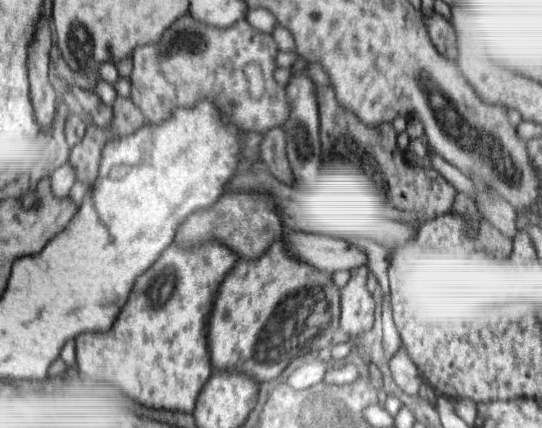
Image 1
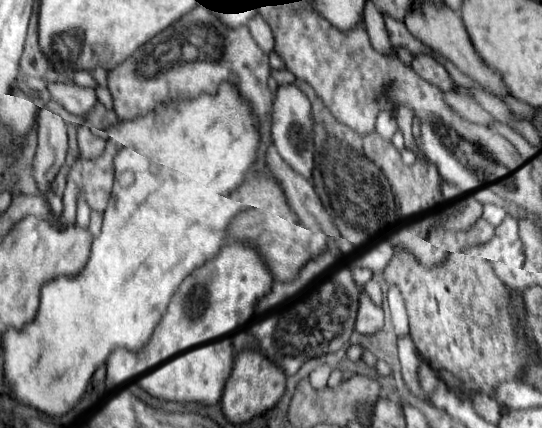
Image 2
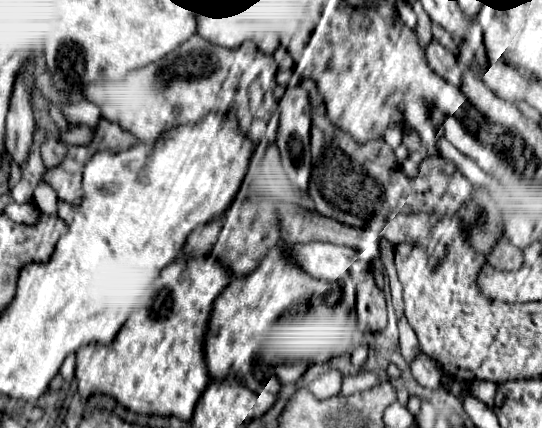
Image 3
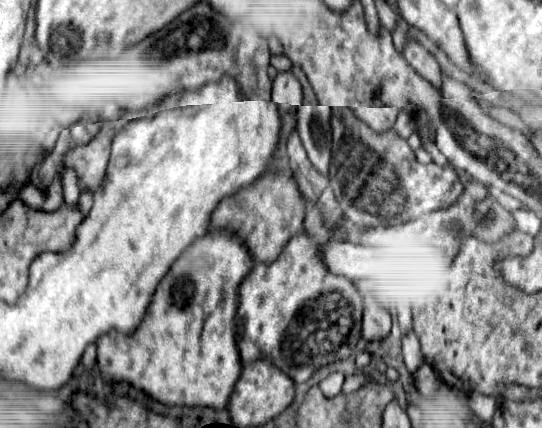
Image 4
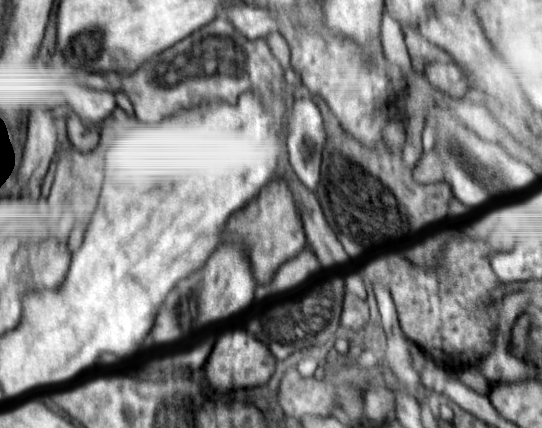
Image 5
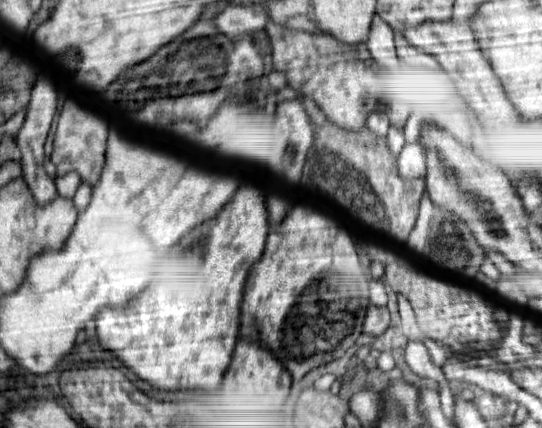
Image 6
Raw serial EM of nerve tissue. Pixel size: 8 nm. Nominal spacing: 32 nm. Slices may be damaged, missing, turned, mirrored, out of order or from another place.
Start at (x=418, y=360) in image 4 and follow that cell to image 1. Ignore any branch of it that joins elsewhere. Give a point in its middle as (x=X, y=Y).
(x=392, y=345)

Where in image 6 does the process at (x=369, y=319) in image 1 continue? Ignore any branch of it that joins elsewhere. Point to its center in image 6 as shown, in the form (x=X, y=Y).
(x=377, y=324)

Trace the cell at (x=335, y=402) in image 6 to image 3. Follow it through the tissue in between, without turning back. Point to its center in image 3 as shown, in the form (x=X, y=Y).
(x=350, y=420)

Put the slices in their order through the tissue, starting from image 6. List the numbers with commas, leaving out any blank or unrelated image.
6, 5, 2, 4, 3, 1

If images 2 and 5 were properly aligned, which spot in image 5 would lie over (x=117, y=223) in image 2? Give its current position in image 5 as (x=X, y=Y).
(x=103, y=228)

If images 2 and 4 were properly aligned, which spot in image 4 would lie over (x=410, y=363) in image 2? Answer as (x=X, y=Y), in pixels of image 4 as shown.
(x=414, y=368)

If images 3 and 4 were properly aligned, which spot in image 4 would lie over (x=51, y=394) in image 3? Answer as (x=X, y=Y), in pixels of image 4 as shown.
(x=71, y=386)

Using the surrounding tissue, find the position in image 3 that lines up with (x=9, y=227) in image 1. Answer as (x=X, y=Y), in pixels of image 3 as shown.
(x=9, y=234)

